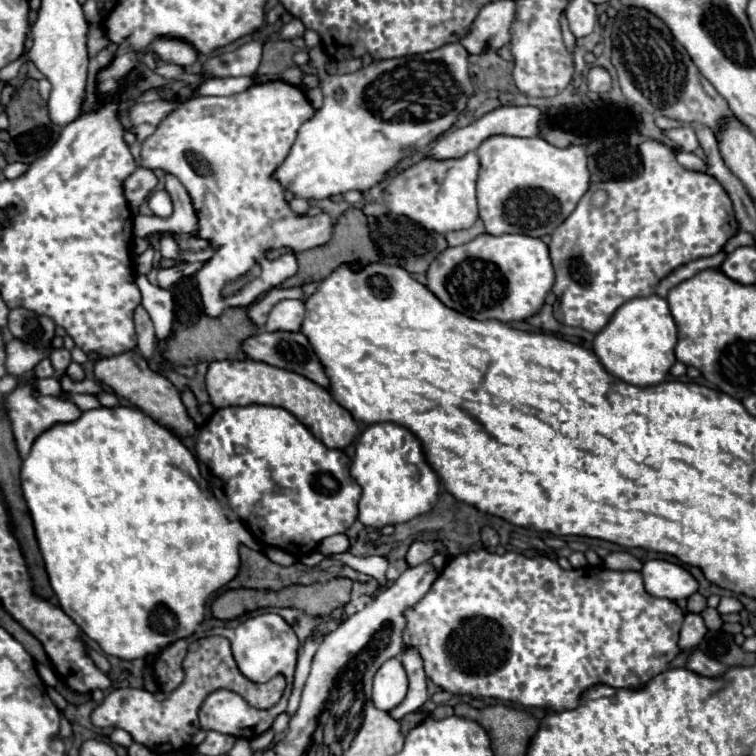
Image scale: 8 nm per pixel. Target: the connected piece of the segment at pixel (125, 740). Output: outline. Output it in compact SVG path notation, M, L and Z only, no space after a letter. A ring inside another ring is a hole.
M114 729L112 731L112 735L110 735L110 739L112 739L112 743L118 743L118 745L124 745L124 747L130 747L132 745L132 735L128 733L128 731L124 731L124 729Z

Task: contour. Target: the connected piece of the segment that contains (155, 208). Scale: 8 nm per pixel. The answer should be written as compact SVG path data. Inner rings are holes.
M160 189L160 191L154 191L152 195L148 195L148 207L152 209L152 213L156 217L162 217L162 219L172 215L172 199L170 199L168 191Z

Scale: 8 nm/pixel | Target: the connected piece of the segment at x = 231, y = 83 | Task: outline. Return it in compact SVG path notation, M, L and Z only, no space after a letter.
M256 75L210 79L208 83L204 83L204 87L200 87L198 95L234 95L234 93L240 93L240 91L252 87L252 85L256 83L254 77L256 77Z

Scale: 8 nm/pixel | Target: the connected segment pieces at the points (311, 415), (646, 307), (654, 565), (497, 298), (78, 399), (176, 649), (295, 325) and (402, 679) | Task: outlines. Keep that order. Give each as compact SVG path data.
M252 359L214 361L210 363L206 373L206 389L210 395L210 403L216 409L230 405L252 405L252 403L284 407L286 411L296 415L296 419L304 423L312 431L312 435L316 435L316 439L320 439L330 449L348 447L358 433L358 425L352 419L352 415L342 405L338 405L324 387L312 383L310 379L294 371L278 369L268 363Z
M650 295L624 303L610 323L594 337L592 349L610 375L636 387L650 387L662 383L676 363L674 345L676 323L668 311L668 303L658 295Z
M646 561L642 567L646 591L670 601L688 599L698 591L698 581L680 565L668 561Z
M478 235L472 243L464 243L464 247L448 247L442 251L430 265L426 273L426 287L432 289L432 293L450 309L464 313L472 319L486 321L486 319L498 319L502 323L512 321L524 321L532 315L536 315L548 291L554 285L554 269L548 257L548 245L542 239L530 237L530 235Z
M62 393L64 399L72 401L78 409L86 411L86 409L92 409L92 407L100 407L98 399L94 395L80 395L80 393Z
M178 639L176 643L168 645L166 649L160 651L160 657L154 657L154 677L160 685L160 689L164 693L174 691L182 679L184 679L184 671L182 671L182 659L186 655L188 649L188 639Z
M284 299L268 313L268 331L300 331L304 319L304 303L298 299Z
M392 657L382 663L382 667L374 675L374 689L372 689L372 701L380 711L392 711L408 691L408 679L406 671L400 663L400 659Z

